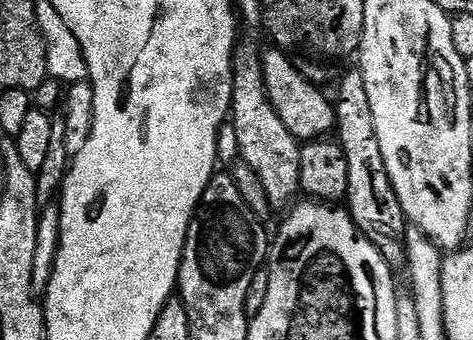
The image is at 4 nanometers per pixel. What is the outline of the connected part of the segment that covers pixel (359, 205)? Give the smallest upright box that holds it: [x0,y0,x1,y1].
[333,68,409,268]

